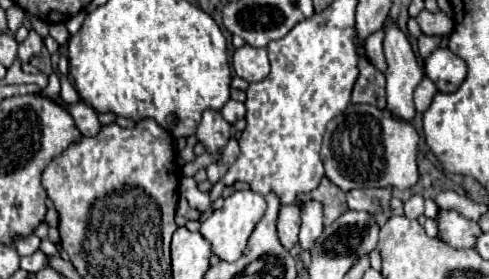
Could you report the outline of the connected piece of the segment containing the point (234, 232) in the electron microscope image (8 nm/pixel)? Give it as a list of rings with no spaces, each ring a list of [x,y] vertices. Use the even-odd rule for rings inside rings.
[[[252,190],[234,192],[224,200],[224,206],[220,210],[214,210],[212,216],[202,222],[200,234],[212,244],[212,254],[216,254],[220,260],[236,262],[242,256],[248,244],[248,238],[256,228],[256,224],[260,222],[260,218],[264,216],[264,212],[266,212],[266,202],[262,194],[256,194]]]

